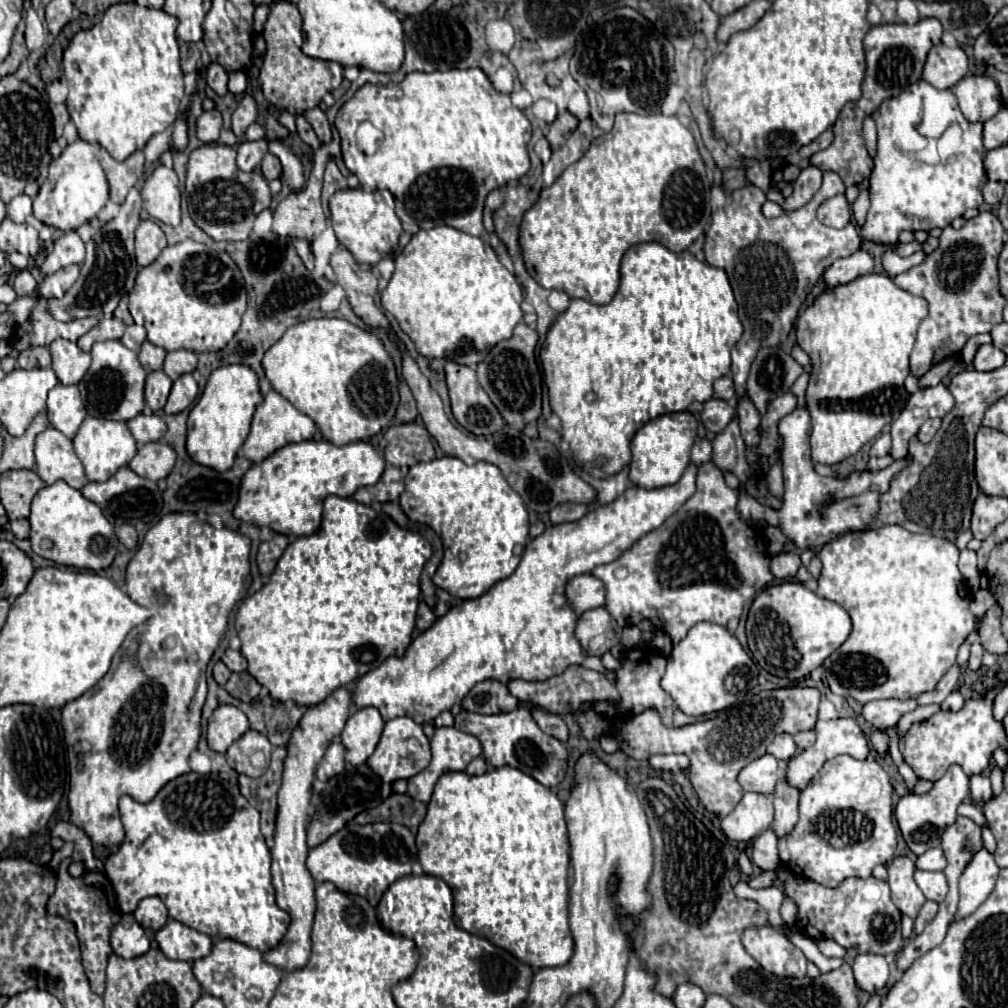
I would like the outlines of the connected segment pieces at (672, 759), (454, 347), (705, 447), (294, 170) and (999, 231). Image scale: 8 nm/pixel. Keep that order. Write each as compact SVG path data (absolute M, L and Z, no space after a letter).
M653 755L649 757L649 765L657 771L685 771L689 767L689 759L685 755Z
M449 225L417 231L395 257L393 277L381 293L383 309L397 319L421 355L449 357L451 361L469 367L477 367L489 349L513 335L513 327L523 319L521 301L521 285L515 281L515 275L499 263L495 251L483 239L457 231Z
M701 439L699 443L693 445L693 453L691 453L691 463L695 465L701 465L701 463L707 463L713 455L713 445L709 439Z
M269 141L269 151L273 155L279 157L281 165L283 165L283 183L291 189L291 191L299 191L305 185L305 177L303 177L303 165L301 159L281 141Z
M985 211L979 213L977 217L969 219L961 229L955 227L945 227L941 237L939 237L939 247L937 251L929 253L921 265L911 267L909 271L901 273L895 277L895 285L923 297L929 303L929 315L925 321L921 321L919 331L917 331L917 341L911 353L911 371L921 377L929 367L941 363L943 359L957 355L963 345L967 343L969 337L977 333L989 333L995 323L1003 321L1003 307L1005 307L1005 297L999 293L999 275L997 275L997 257L1003 247L1003 225L997 219L997 215Z

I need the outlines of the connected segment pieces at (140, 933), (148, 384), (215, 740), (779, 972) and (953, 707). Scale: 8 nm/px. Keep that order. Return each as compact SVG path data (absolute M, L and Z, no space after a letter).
M123 915L121 921L113 925L109 943L113 953L123 959L133 959L149 951L149 937L133 915Z
M151 371L145 379L145 403L151 411L163 409L171 391L171 379L163 371Z
M219 705L207 723L207 743L213 751L225 753L249 729L245 713L233 705Z
M771 927L745 929L743 947L763 969L777 977L805 977L805 955L783 933Z
M951 691L951 693L947 695L947 699L941 703L941 709L947 709L947 711L959 711L959 709L963 707L963 703L965 703L963 695L961 695L959 691Z

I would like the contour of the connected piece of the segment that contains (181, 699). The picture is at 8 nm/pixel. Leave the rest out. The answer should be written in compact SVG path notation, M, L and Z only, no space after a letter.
M169 513L147 531L139 551L129 561L125 575L127 595L153 611L147 623L135 627L141 635L139 651L139 635L133 631L129 635L127 657L121 659L121 647L113 657L111 669L119 661L121 663L113 671L109 671L109 675L105 675L93 689L63 707L61 725L65 731L69 755L71 823L81 827L97 845L117 847L125 837L123 827L119 827L118 801L121 795L131 795L135 801L147 803L167 781L191 771L187 759L189 753L197 749L197 741L201 737L201 707L207 697L205 669L221 637L225 635L229 613L243 599L247 587L251 585L249 537L231 529L215 529L207 523L203 523L203 533L199 537L193 537L189 535L191 523L195 523L193 513Z

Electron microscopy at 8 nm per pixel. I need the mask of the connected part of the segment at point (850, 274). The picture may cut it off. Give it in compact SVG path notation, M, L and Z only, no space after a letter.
M859 249L857 253L837 259L825 273L823 273L823 281L825 281L825 289L831 291L833 287L851 283L853 279L867 275L873 271L873 257L869 253L865 253L863 249Z

